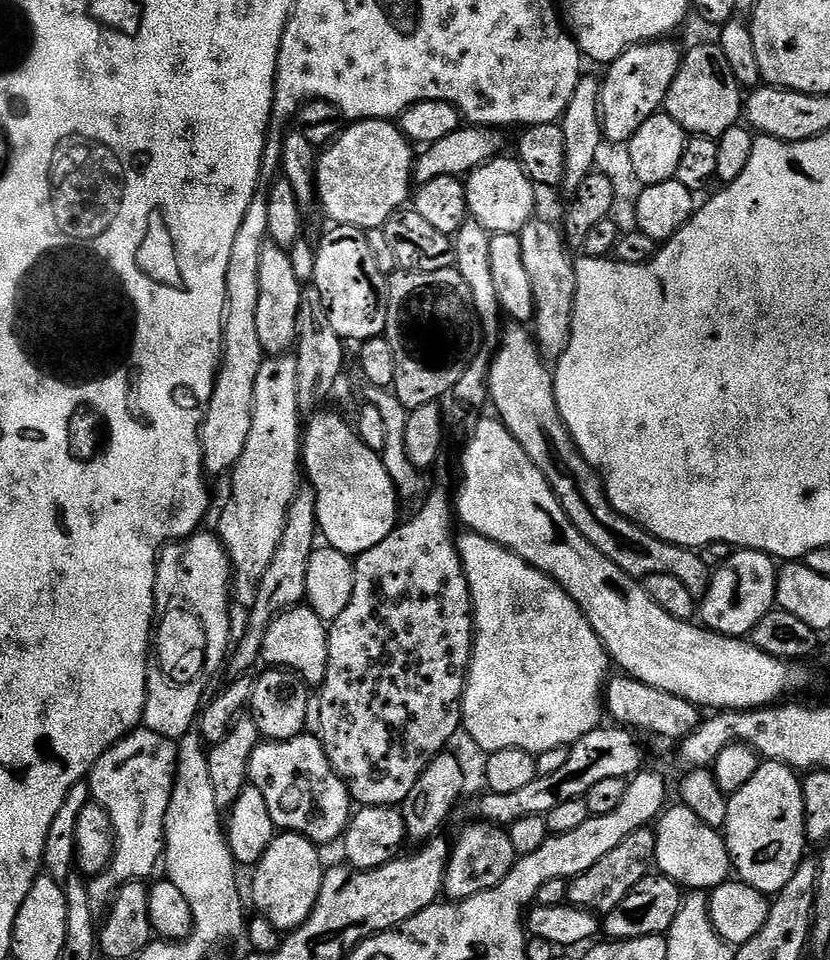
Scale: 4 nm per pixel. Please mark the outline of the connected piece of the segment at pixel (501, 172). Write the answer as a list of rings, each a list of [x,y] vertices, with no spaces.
[[[504,159],[487,160],[482,166],[469,172],[464,186],[469,217],[477,220],[489,234],[498,232],[518,234],[537,215],[537,185],[528,177],[519,159]]]

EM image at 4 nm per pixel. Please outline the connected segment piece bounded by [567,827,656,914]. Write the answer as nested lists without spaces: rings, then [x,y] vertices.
[[[651,827],[634,830],[630,838],[622,838],[610,854],[605,854],[599,862],[594,862],[590,870],[571,877],[568,880],[567,903],[575,904],[578,908],[586,908],[589,912],[607,914],[612,912],[642,882],[642,878],[649,875],[655,861],[656,833]]]

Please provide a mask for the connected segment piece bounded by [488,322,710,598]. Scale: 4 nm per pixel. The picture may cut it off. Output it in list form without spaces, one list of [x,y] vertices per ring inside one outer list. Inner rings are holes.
[[[520,322],[505,323],[498,337],[500,349],[496,353],[493,351],[490,356],[488,398],[491,407],[496,407],[495,415],[500,423],[510,430],[510,434],[514,434],[518,446],[530,454],[530,462],[542,470],[566,518],[574,522],[578,534],[582,534],[582,538],[586,538],[594,550],[602,550],[602,554],[606,554],[606,558],[610,558],[610,562],[614,562],[614,566],[626,574],[637,578],[650,574],[670,574],[678,578],[678,582],[682,582],[692,596],[704,597],[710,570],[706,562],[702,562],[699,551],[666,542],[614,510],[608,495],[604,493],[604,482],[599,472],[588,465],[568,433],[564,419],[560,417],[553,369],[549,365],[547,368],[539,360],[541,357],[538,355],[535,335],[524,328],[527,327]]]

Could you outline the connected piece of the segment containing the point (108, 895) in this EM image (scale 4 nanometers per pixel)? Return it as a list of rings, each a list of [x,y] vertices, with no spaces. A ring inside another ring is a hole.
[[[141,726],[135,732],[129,732],[127,736],[122,737],[113,748],[106,750],[106,754],[98,758],[98,762],[86,777],[86,784],[92,787],[91,799],[104,808],[112,823],[115,837],[115,852],[108,868],[87,881],[90,906],[96,914],[107,909],[112,903],[112,897],[123,884],[128,884],[131,880],[147,881],[147,876],[155,870],[156,864],[158,868],[161,863],[164,854],[166,810],[170,806],[172,786],[176,783],[177,747],[177,741],[167,740],[162,734],[154,734],[150,729]]]

